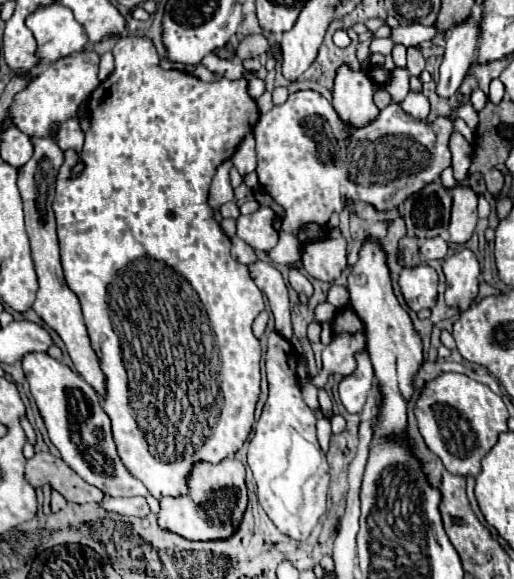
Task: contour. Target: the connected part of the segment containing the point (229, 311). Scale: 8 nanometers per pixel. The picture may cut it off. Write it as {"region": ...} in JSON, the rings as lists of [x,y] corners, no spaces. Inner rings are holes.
{"region":[[[119,37],[115,47],[115,71],[91,93],[91,129],[85,133],[85,145],[79,153],[65,151],[65,163],[57,177],[57,195],[53,201],[53,211],[57,217],[57,235],[61,247],[61,263],[65,271],[67,285],[81,301],[83,319],[89,329],[91,345],[99,357],[101,369],[107,377],[107,395],[103,399],[103,411],[111,419],[113,439],[119,451],[119,457],[127,471],[137,477],[155,499],[161,497],[181,497],[187,495],[187,475],[197,461],[219,463],[225,457],[233,457],[245,439],[251,433],[253,411],[259,399],[259,361],[261,361],[261,343],[253,335],[253,319],[265,309],[263,293],[253,283],[247,265],[231,257],[231,241],[213,219],[213,209],[207,203],[209,183],[215,175],[217,165],[231,159],[239,143],[247,133],[253,131],[259,121],[257,101],[247,93],[247,79],[217,79],[205,83],[185,71],[161,69],[159,55],[153,43],[147,37]],[[75,163],[83,163],[83,171],[77,177],[71,177]]]}

